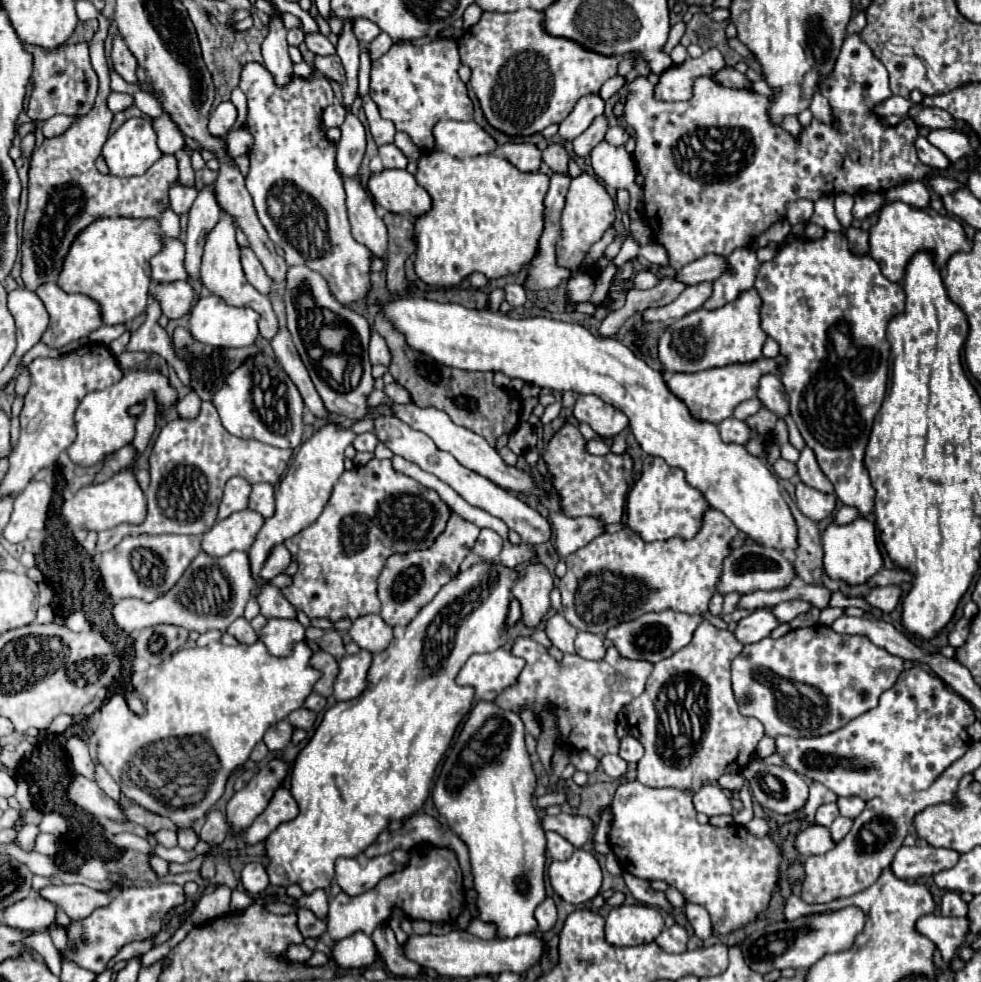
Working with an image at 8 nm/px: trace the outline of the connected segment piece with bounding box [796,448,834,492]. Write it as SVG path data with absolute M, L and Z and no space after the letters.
M804 448L804 450L800 452L800 460L798 460L796 468L798 468L800 480L802 480L806 486L810 486L810 488L814 488L814 490L820 490L820 492L834 492L832 482L830 482L830 480L824 476L824 472L820 470L820 466L818 466L818 462L816 462L816 458L814 458L814 452L812 452L810 448Z

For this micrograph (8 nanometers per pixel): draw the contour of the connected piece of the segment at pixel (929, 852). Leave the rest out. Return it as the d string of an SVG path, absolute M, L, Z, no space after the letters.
M902 846L898 854L894 856L890 870L906 880L906 878L918 878L926 874L938 874L942 870L948 870L956 866L960 854L956 850L948 848L934 848L934 846Z

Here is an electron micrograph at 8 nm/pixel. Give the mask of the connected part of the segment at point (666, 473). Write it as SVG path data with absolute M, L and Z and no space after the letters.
M646 456L642 466L642 476L634 484L634 488L628 494L628 526L642 534L648 542L652 540L668 540L672 536L692 538L698 532L702 514L708 510L708 502L702 498L702 494L692 488L684 472L680 468L668 466L658 456Z

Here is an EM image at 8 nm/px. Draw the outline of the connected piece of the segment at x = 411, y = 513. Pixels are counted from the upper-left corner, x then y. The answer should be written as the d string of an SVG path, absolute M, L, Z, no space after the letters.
M372 458L366 466L346 470L334 486L334 492L318 520L284 542L292 552L292 560L298 562L298 572L294 574L292 586L284 588L282 594L308 618L328 618L330 622L336 622L340 618L354 620L362 614L378 614L380 600L376 596L376 580L382 570L382 562L390 554L430 546L430 542L434 542L434 538L444 530L448 514L450 508L434 490L424 488L406 474L394 472L390 460Z

